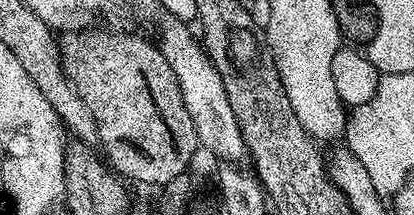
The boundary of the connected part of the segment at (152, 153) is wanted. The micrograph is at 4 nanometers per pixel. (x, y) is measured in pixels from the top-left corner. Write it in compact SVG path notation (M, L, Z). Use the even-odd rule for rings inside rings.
M85 29L75 33L68 33L59 40L60 60L64 66L64 75L74 85L78 97L82 97L86 109L90 109L90 117L94 117L96 122L96 137L102 150L103 158L106 160L109 168L116 175L130 181L133 179L136 183L149 183L155 189L163 188L165 183L174 181L174 177L185 174L189 170L188 166L192 163L196 151L200 147L200 138L194 129L194 121L190 118L190 112L186 109L186 101L182 101L182 89L178 85L178 77L174 77L174 69L166 61L166 57L161 53L159 46L155 42L147 43L144 39L139 39L136 35L115 35L114 32L96 31L97 29Z

